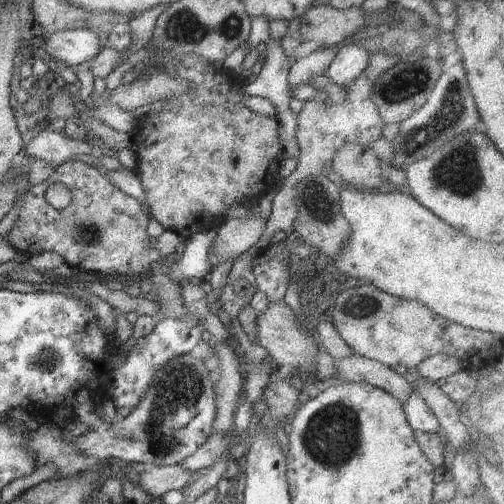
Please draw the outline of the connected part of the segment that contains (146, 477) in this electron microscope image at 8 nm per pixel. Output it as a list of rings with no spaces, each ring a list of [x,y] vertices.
[[[182,465],[156,466],[151,472],[139,474],[138,485],[153,498],[161,498],[165,492],[174,489],[181,491],[197,474]]]

